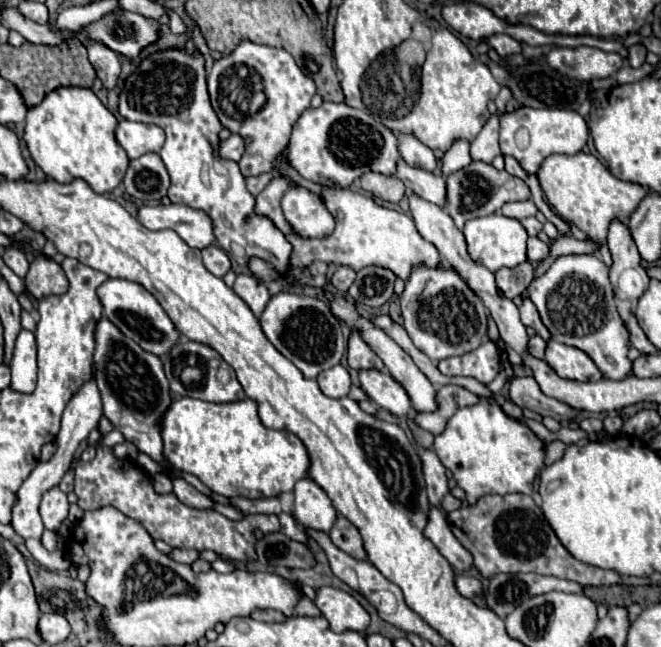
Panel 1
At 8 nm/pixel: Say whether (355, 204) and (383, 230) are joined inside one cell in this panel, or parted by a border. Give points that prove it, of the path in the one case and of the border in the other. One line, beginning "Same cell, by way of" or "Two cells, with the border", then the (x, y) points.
Same cell, by way of (367, 222)

